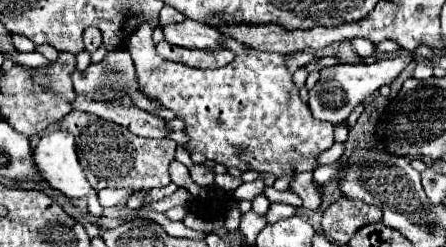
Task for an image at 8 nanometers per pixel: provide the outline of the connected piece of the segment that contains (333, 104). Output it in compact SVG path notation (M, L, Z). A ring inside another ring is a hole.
M406 54L402 56L394 56L394 58L384 58L378 60L374 64L366 64L366 66L330 66L320 70L320 80L314 86L314 90L310 92L310 110L312 116L330 124L340 124L342 120L346 120L350 116L350 112L364 102L366 96L370 96L372 92L380 90L382 86L390 86L398 74L410 64L410 59Z

